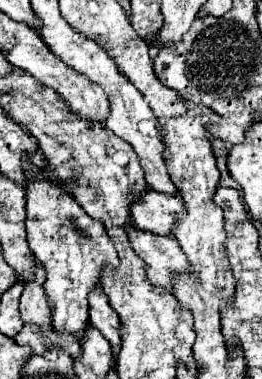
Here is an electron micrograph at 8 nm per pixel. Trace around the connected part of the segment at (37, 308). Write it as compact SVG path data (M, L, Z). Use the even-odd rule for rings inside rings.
M38 264L38 272L36 272L36 278L32 282L26 282L24 284L24 292L20 296L20 314L22 314L22 320L24 324L36 324L40 328L40 332L52 332L52 308L48 304L48 298L46 298L46 292L44 292L44 270Z

